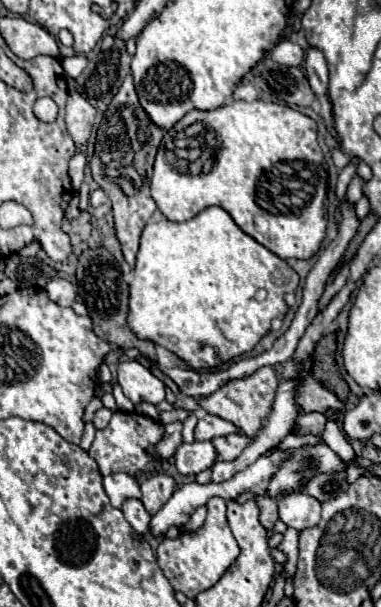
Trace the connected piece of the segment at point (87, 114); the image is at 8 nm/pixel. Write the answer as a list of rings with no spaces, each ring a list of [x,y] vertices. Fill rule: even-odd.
[[[70,91],[66,101],[66,129],[74,143],[86,145],[92,135],[92,123],[94,123],[96,109],[78,93]]]

